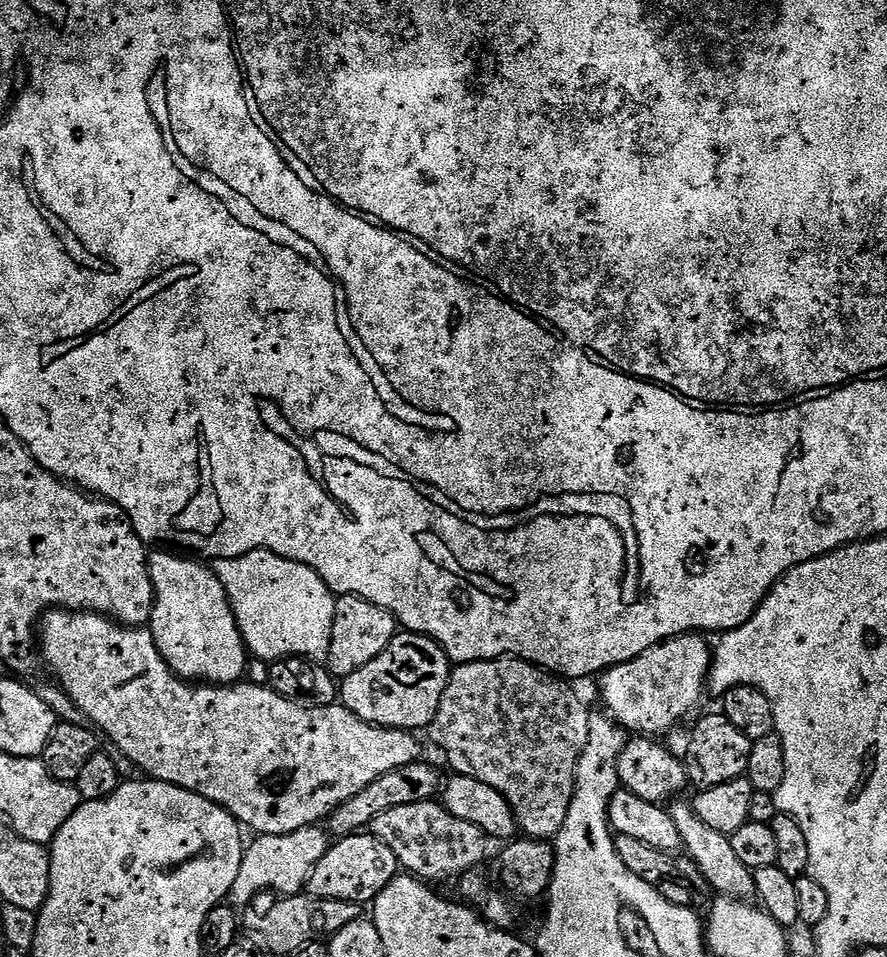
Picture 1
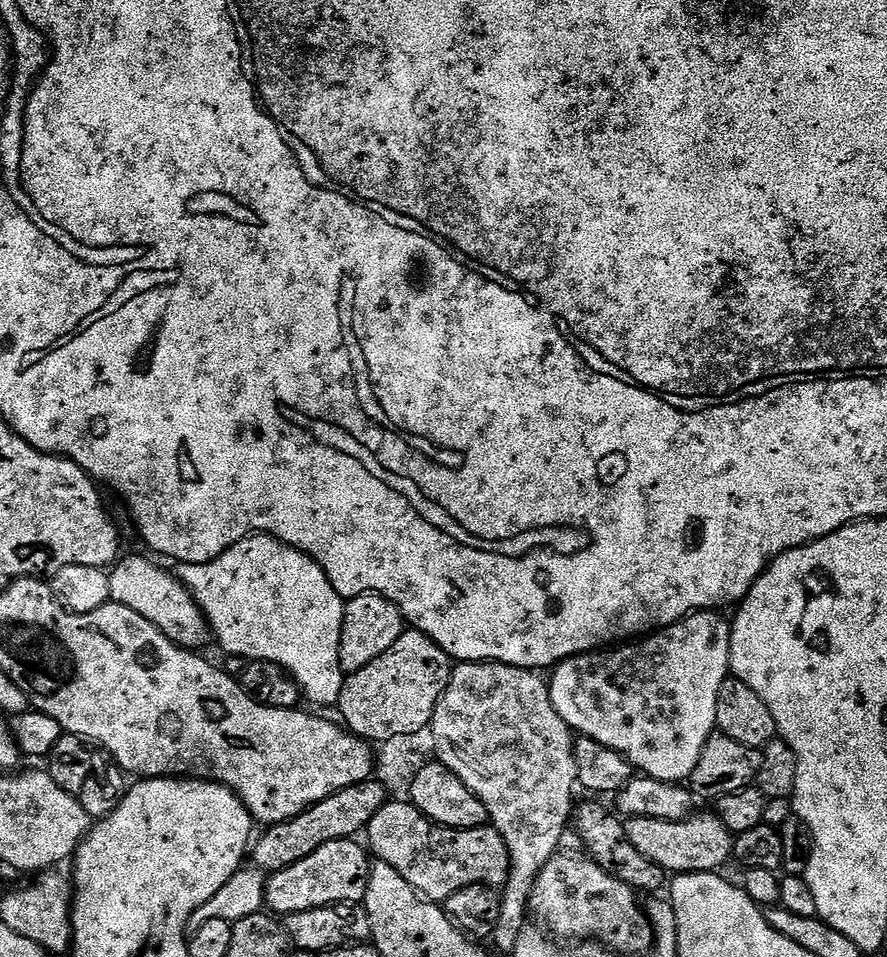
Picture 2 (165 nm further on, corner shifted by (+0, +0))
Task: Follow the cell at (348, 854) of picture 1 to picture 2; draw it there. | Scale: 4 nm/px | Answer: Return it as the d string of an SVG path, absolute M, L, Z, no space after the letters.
M355 839L331 840L326 846L318 846L314 854L302 858L302 862L294 862L294 866L271 873L264 885L267 907L285 917L315 908L361 903L368 889L373 861L369 849L363 843L356 843L360 842Z

